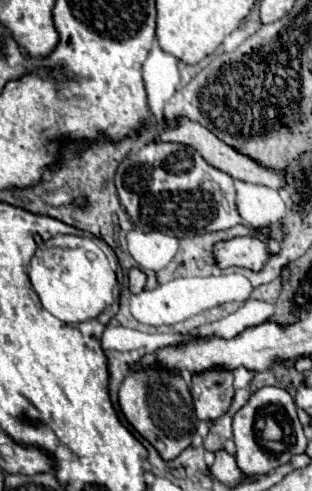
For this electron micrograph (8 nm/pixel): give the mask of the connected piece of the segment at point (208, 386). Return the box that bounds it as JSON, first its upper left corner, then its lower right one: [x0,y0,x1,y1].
[191,368,233,422]

